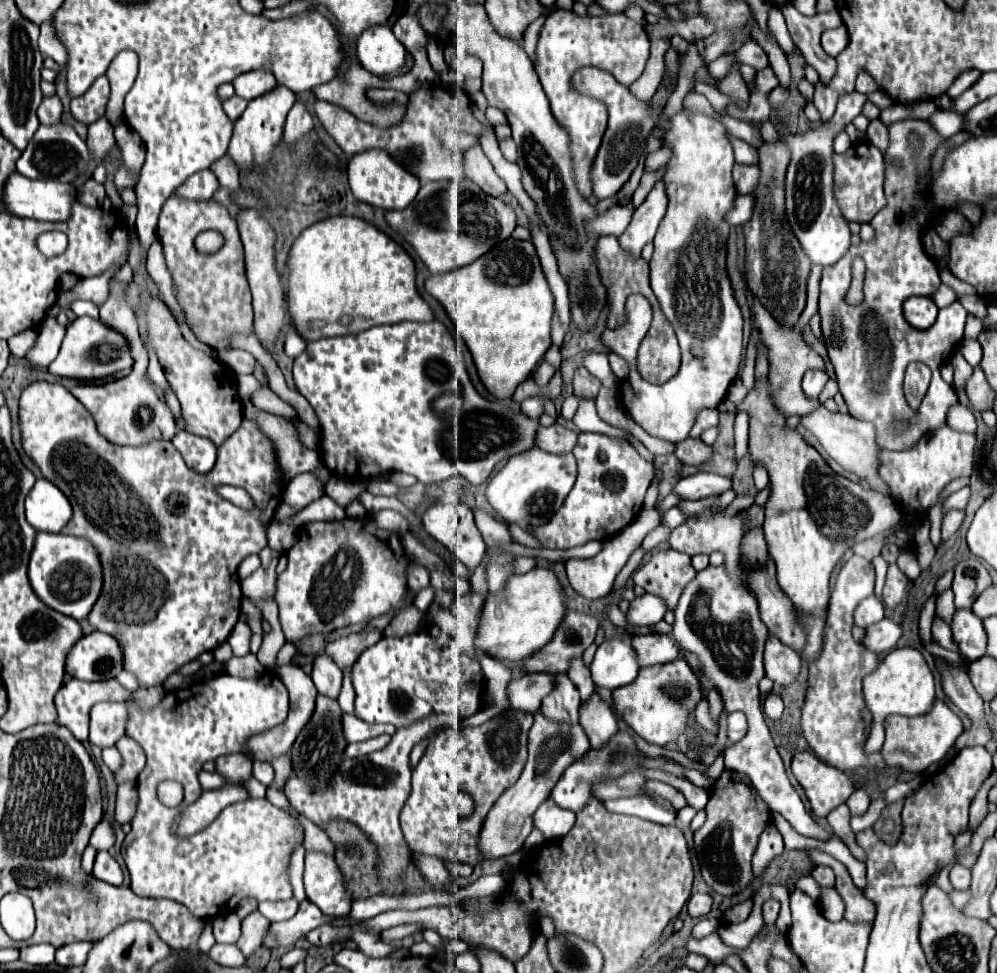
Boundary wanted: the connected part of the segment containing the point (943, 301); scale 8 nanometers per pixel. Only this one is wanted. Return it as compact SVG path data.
M940 285L938 293L932 295L932 299L936 301L938 307L948 307L954 303L954 289L950 289L948 285Z

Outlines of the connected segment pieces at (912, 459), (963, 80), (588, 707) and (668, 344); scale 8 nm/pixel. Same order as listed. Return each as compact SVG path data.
M942 425L936 431L920 437L920 441L912 449L882 451L878 473L892 487L894 499L902 503L904 511L908 509L910 515L922 517L926 509L936 505L940 491L952 479L972 473L974 447L976 447L974 433L960 433L948 425Z
M976 69L967 70L962 73L951 85L947 91L947 95L956 98L966 89L971 87L980 77L981 72Z
M596 693L588 701L582 701L580 705L580 725L584 727L592 749L602 747L616 731L618 723L610 709L610 705Z
M660 307L654 309L652 325L638 349L638 373L650 383L666 383L680 367L680 347L672 325L662 315Z

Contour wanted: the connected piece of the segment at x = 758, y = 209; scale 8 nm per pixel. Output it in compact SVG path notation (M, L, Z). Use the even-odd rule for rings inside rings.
M758 149L760 181L752 191L754 211L752 219L742 225L746 239L746 281L756 299L772 313L772 317L784 325L796 325L800 313L806 307L806 281L810 275L810 259L802 251L796 235L792 233L784 209L784 177L790 163L788 149Z

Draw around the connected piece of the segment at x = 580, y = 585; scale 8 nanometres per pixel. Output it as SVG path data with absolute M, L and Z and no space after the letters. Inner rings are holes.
M640 511L636 515L636 519L624 527L620 533L616 533L616 537L608 539L604 549L596 555L596 557L590 557L590 559L568 559L566 561L566 575L568 575L568 581L572 585L572 589L586 597L586 599L598 599L598 597L606 597L614 585L614 579L616 575L620 573L620 569L626 565L628 557L634 553L634 549L642 543L642 539L648 535L650 529L654 529L658 525L658 511Z

